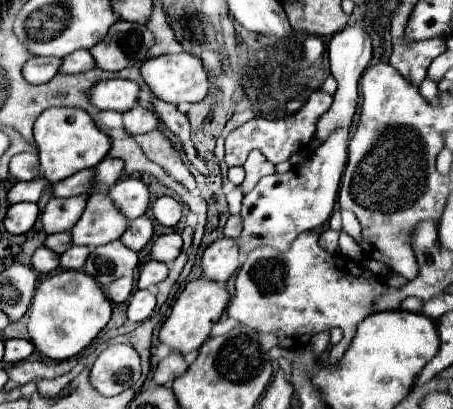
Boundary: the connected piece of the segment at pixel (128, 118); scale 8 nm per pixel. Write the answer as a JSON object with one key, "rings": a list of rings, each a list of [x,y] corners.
{"rings":[[[135,106],[123,114],[123,122],[125,122],[125,130],[135,136],[135,134],[153,132],[159,124],[159,118],[155,116],[153,110],[145,110],[141,106]]]}

